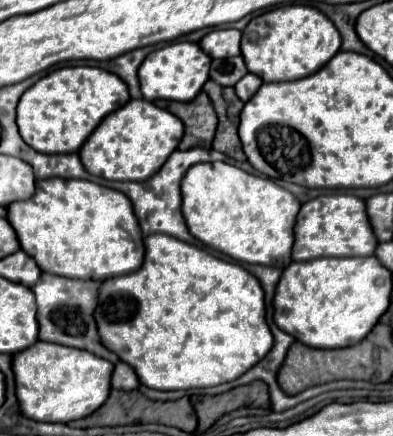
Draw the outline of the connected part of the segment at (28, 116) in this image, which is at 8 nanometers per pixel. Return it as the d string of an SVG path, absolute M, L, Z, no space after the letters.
M68 66L46 74L22 94L16 124L22 140L36 152L70 154L80 150L104 116L122 108L128 100L128 86L116 74L92 66Z

